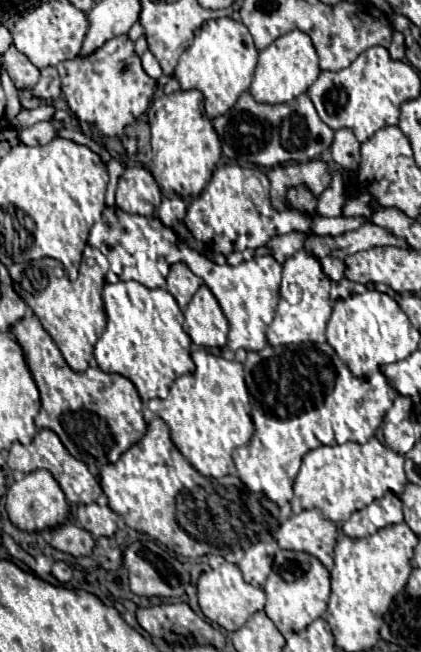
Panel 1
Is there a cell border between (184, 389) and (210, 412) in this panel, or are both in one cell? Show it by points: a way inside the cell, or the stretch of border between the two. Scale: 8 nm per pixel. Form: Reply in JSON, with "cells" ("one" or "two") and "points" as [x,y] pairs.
{"cells":"one","points":[[204,393]]}

